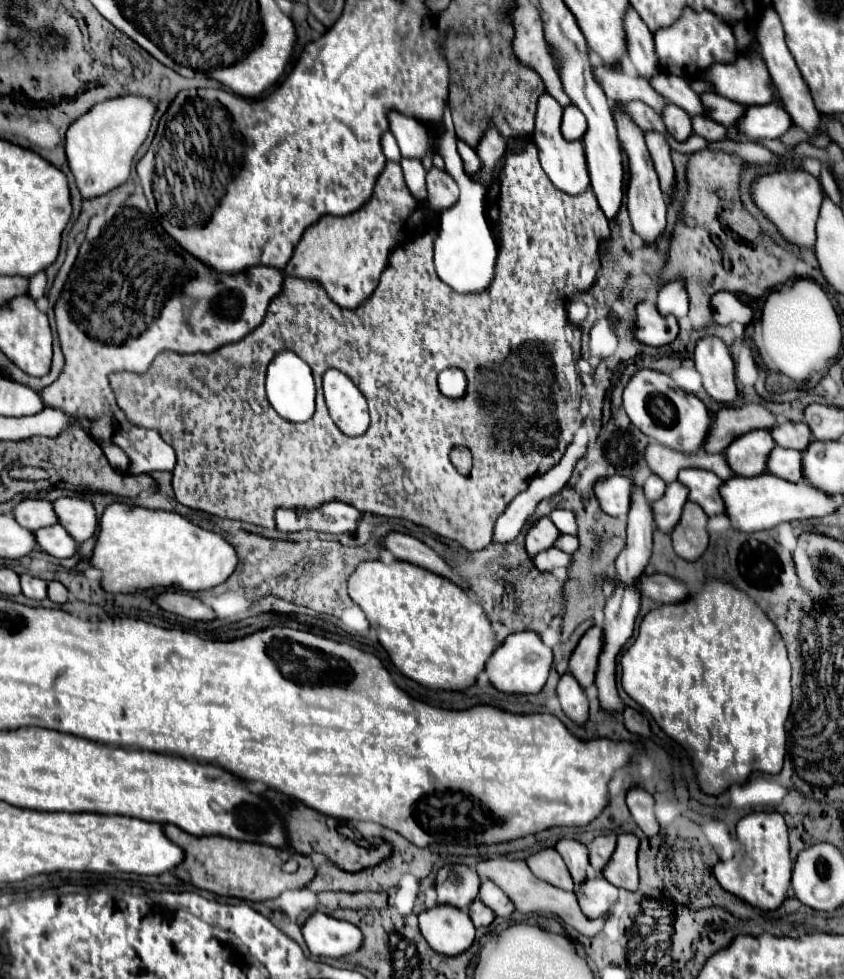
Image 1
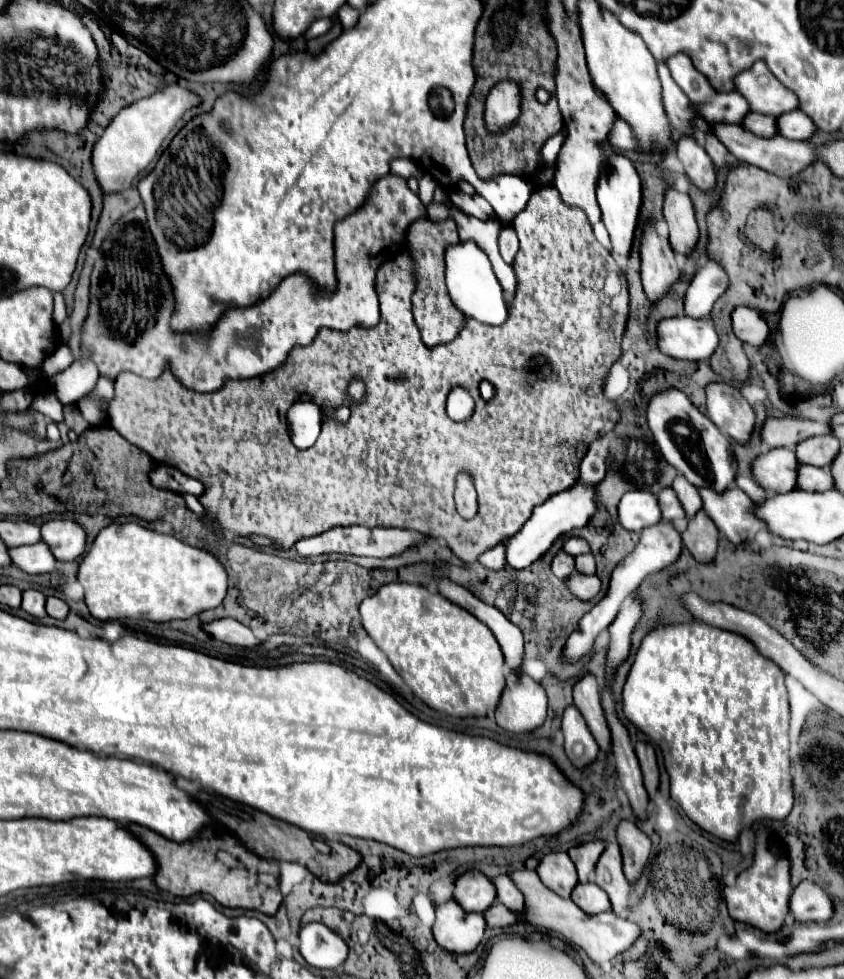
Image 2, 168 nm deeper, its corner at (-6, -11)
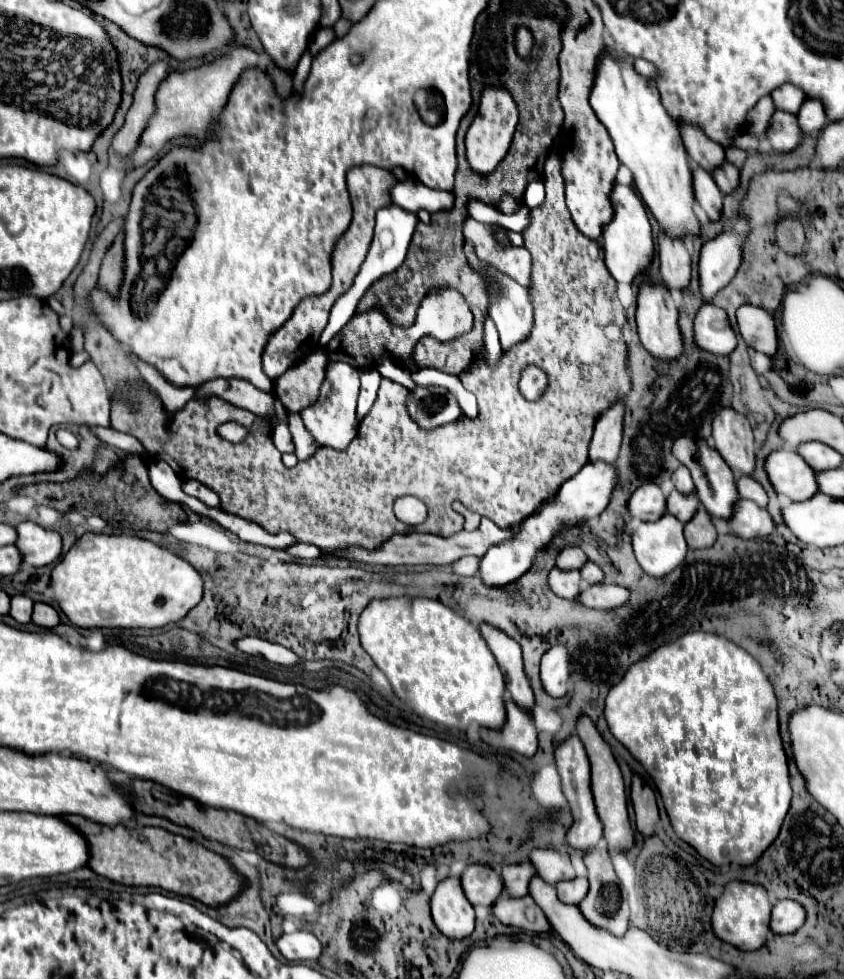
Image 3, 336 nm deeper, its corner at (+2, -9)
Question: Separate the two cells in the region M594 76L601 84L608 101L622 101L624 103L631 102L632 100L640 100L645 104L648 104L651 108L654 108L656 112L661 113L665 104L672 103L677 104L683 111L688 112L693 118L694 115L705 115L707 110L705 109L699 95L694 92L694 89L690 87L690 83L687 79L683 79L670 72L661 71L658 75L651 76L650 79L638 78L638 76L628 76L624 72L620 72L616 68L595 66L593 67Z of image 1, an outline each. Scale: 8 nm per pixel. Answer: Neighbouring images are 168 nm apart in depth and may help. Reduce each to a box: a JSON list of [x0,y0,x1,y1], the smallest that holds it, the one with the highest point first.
[[593,65,667,113],[647,71,705,118]]

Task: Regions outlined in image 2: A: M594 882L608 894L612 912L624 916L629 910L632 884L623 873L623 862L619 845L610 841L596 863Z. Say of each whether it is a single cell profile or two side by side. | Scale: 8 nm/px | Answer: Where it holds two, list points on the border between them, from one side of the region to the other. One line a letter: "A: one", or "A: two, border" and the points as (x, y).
A: one

